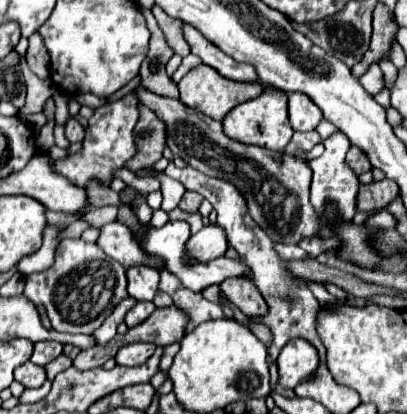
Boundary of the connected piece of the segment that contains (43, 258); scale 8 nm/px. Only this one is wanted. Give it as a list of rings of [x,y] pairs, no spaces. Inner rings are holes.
[[[46,226],[46,234],[44,234],[44,242],[40,246],[40,250],[36,250],[34,254],[22,258],[22,262],[18,262],[18,272],[28,276],[32,272],[42,272],[48,270],[50,264],[54,264],[54,250],[58,246],[58,228],[56,226]]]

